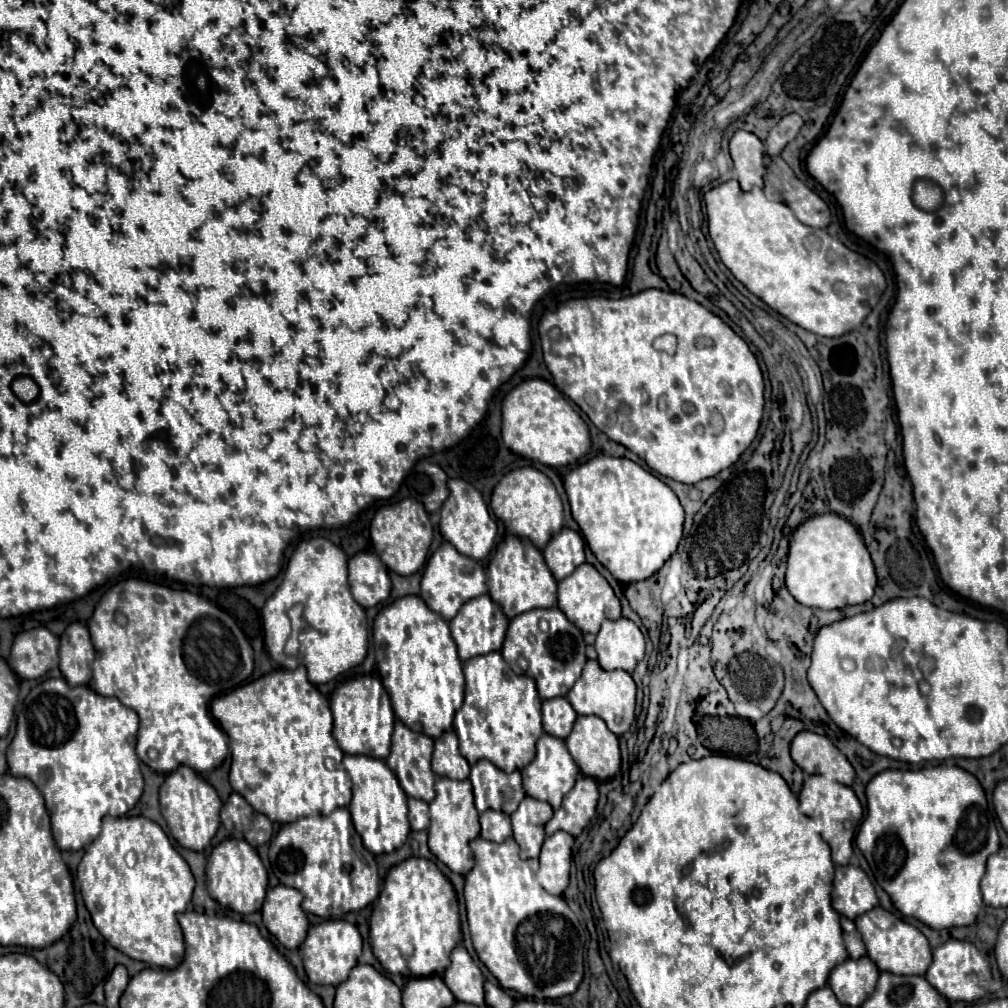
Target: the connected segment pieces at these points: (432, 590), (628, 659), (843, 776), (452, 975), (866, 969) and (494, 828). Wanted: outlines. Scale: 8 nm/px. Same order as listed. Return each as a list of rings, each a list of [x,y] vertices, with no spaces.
[[[442,542],[440,548],[428,558],[424,574],[422,574],[422,600],[442,618],[452,618],[462,608],[462,604],[470,598],[482,596],[488,592],[486,586],[486,570],[478,560],[472,560],[470,556],[464,556],[452,548],[452,544]]]
[[[604,620],[600,632],[596,634],[598,662],[604,670],[626,670],[632,672],[636,664],[644,658],[646,640],[640,628],[628,620]]]
[[[798,732],[792,740],[792,760],[808,774],[826,774],[840,784],[852,786],[852,764],[826,736],[814,732]]]
[[[462,944],[452,950],[450,966],[444,972],[444,982],[448,988],[452,988],[456,1000],[464,1000],[468,1004],[484,1004],[482,970]]]
[[[862,956],[860,960],[844,960],[830,972],[830,988],[834,990],[836,998],[844,1006],[860,1006],[876,986],[880,970],[868,956]]]
[[[496,810],[482,812],[480,814],[480,826],[482,826],[480,836],[484,840],[504,842],[508,836],[512,836],[512,826],[508,824],[508,814],[506,812],[496,812]]]

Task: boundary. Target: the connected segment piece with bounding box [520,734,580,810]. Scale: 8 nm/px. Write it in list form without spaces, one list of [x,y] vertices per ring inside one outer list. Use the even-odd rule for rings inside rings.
[[[542,734],[540,736],[540,740],[536,744],[536,756],[534,756],[534,760],[526,766],[526,770],[522,768],[520,772],[522,772],[526,794],[532,796],[532,798],[548,802],[554,810],[560,806],[564,794],[574,786],[574,782],[576,782],[576,778],[580,774],[580,770],[576,768],[572,756],[568,756],[568,748],[566,748],[564,740],[560,740],[556,736],[550,736],[550,734]]]

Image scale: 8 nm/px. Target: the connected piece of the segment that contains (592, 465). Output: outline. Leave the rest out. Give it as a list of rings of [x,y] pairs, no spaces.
[[[598,454],[564,476],[572,516],[594,556],[624,582],[650,578],[676,552],[682,538],[684,508],[678,496],[652,472],[628,458]]]

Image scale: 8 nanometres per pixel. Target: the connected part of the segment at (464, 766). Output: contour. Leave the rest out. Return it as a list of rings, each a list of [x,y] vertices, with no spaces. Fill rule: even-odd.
[[[452,730],[444,732],[440,738],[434,740],[432,770],[438,776],[448,776],[448,778],[454,778],[454,780],[468,778],[470,764],[460,754],[458,738],[456,738],[456,734]]]

